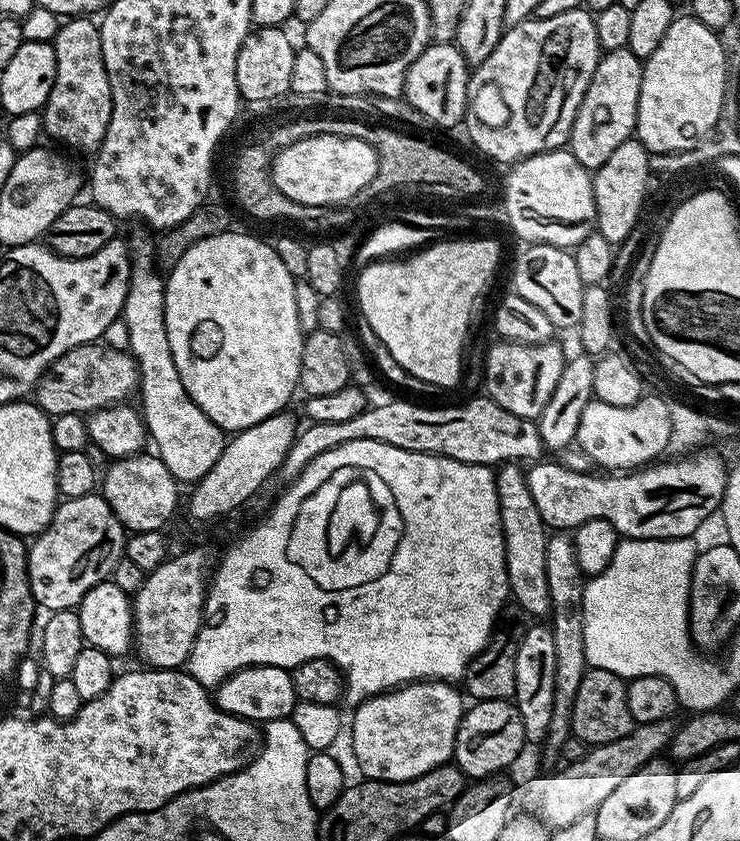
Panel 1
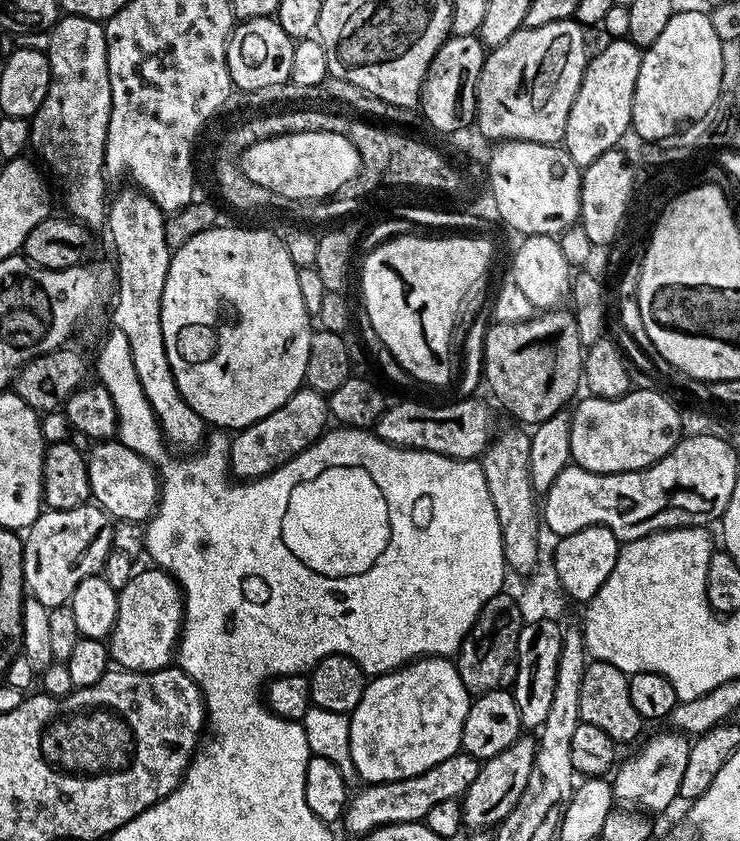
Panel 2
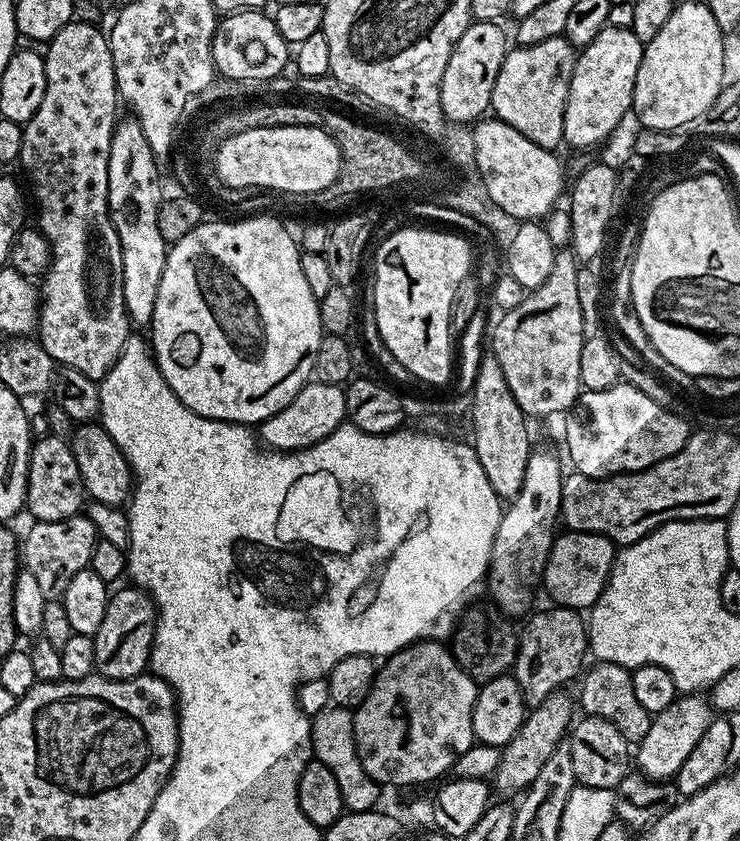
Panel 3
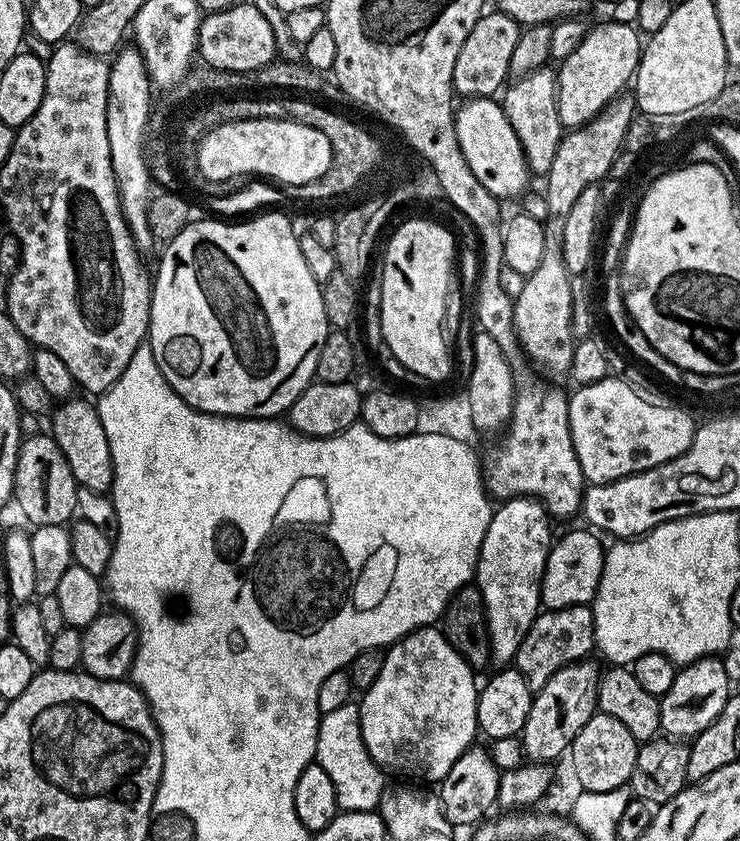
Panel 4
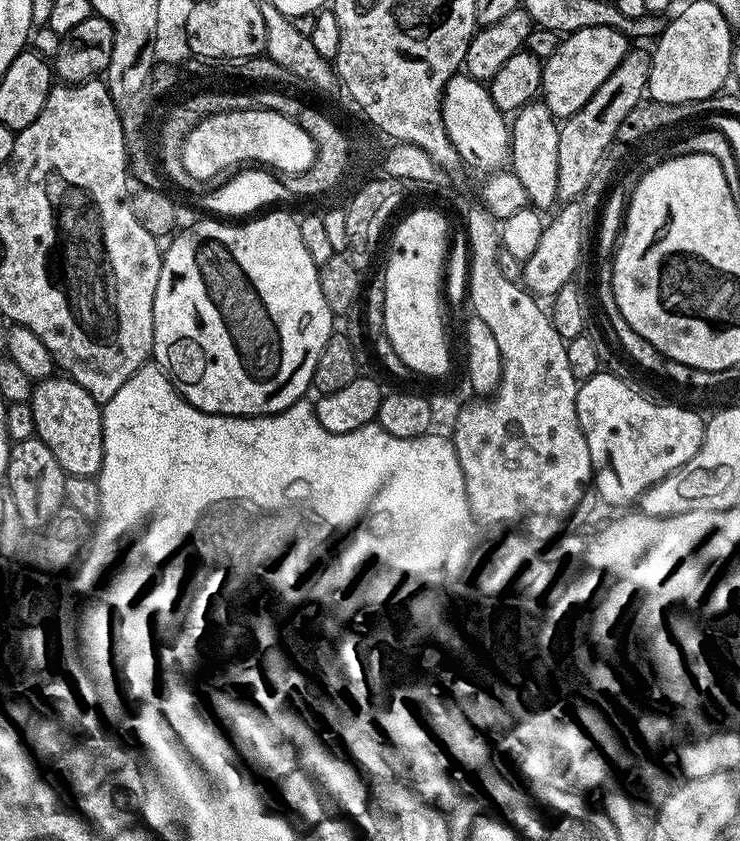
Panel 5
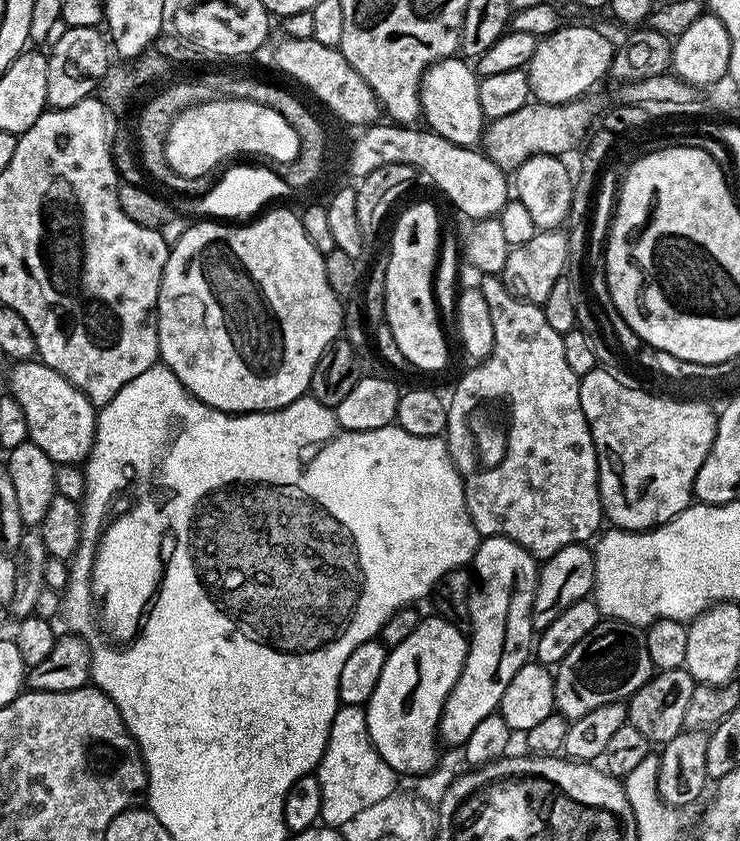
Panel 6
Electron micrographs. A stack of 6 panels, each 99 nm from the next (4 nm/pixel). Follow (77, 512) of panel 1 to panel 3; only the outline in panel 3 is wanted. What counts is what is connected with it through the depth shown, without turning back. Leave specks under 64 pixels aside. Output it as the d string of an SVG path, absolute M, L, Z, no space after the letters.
M87 515L71 516L62 522L36 522L31 525L25 536L22 536L22 564L30 573L34 574L42 594L48 600L59 600L63 597L66 586L70 586L70 578L78 574L78 570L89 567L92 563L92 551L98 539L94 530L94 522L88 520Z

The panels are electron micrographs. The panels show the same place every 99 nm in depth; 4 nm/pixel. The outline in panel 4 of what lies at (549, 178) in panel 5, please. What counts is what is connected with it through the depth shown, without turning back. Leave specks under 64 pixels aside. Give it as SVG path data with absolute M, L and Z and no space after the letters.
M545 66L536 72L513 79L502 92L504 113L510 126L514 126L514 134L518 134L518 142L528 163L528 171L532 174L548 173L562 135L556 105L556 72L550 69L551 67Z

